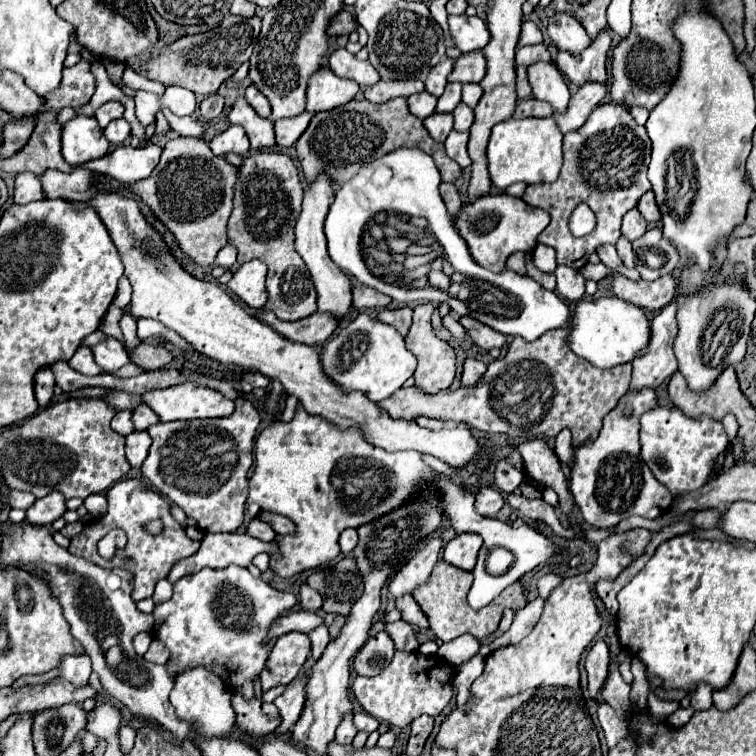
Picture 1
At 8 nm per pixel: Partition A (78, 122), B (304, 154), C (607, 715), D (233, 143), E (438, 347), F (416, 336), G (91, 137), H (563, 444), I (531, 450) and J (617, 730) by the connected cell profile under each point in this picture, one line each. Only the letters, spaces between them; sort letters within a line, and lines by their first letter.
A G
B
C J
D
E F
H
I

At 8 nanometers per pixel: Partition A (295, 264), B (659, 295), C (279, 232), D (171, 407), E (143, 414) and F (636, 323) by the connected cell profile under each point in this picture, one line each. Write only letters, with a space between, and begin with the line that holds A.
A C
B
D
E
F

